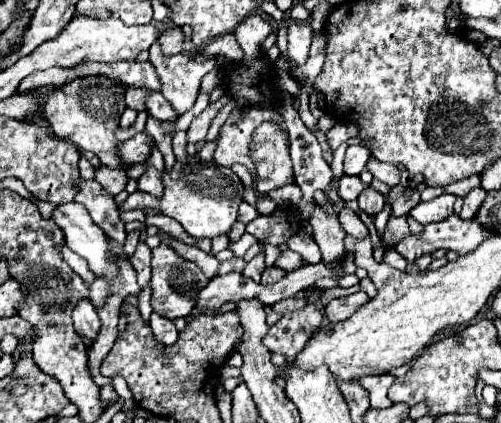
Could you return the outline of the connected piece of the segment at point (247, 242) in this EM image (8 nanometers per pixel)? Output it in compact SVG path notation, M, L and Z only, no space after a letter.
M247 232L235 243L231 243L231 250L236 257L243 258L248 249L258 240Z

